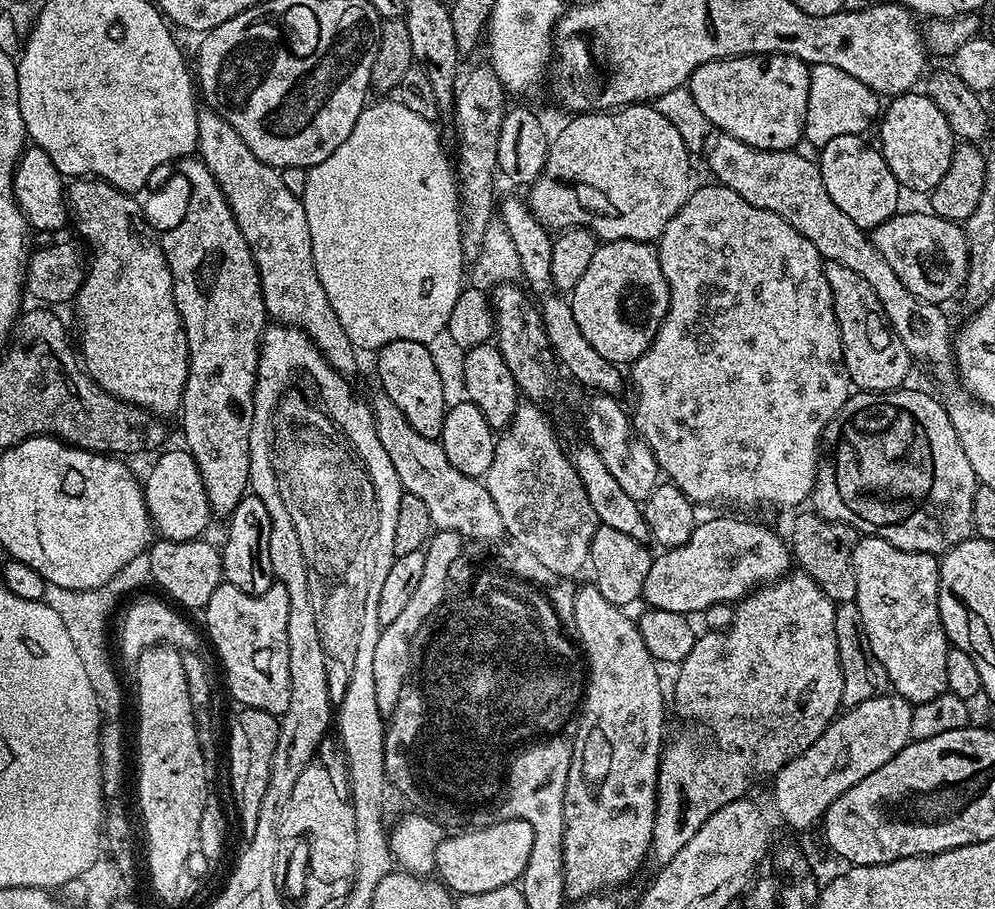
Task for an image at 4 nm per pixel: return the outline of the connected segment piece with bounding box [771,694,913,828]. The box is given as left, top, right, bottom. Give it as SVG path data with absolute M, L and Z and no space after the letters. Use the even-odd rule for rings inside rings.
M881 694L841 711L803 754L775 773L772 800L781 818L792 828L808 828L850 786L862 782L866 774L874 774L878 766L886 766L912 740L912 709L913 705L898 695Z

